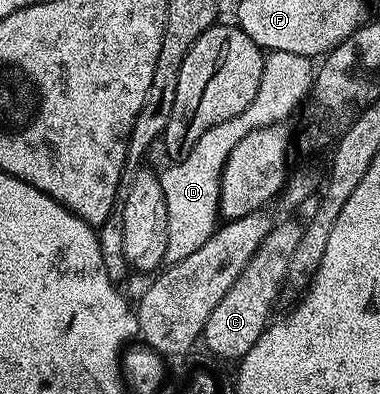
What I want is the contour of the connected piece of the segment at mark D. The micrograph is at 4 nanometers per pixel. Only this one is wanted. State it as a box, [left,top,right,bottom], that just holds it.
[159,52,314,264]

